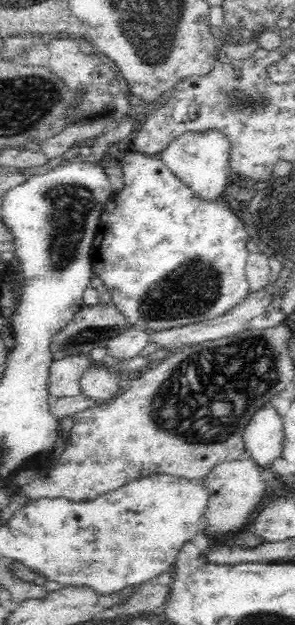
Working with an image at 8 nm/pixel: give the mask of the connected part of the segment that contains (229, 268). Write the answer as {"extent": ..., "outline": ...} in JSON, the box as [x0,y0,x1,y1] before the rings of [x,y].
{"extent":[91,152,251,333],"outline":[[[132,152],[121,158],[120,164],[124,172],[125,186],[118,193],[106,202],[103,212],[99,217],[99,227],[91,246],[91,270],[97,278],[101,278],[103,287],[109,291],[111,307],[115,313],[125,319],[125,324],[143,329],[147,333],[153,331],[169,330],[178,326],[197,324],[198,322],[213,320],[227,314],[235,306],[241,304],[245,297],[251,292],[248,283],[245,262],[248,258],[248,251],[245,247],[248,234],[242,222],[237,216],[222,202],[203,203],[199,201],[191,190],[173,174],[161,158],[149,157],[141,153]]]}

